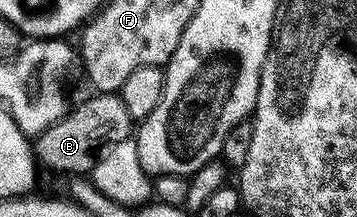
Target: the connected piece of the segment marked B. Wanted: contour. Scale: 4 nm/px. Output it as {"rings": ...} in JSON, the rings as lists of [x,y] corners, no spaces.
{"rings":[[[91,94],[91,99],[83,101],[79,107],[71,106],[64,118],[56,121],[44,133],[33,140],[34,158],[43,168],[50,171],[63,171],[66,175],[89,176],[94,167],[94,160],[102,148],[116,141],[131,138],[136,131],[136,120],[130,116],[121,94]]]}

